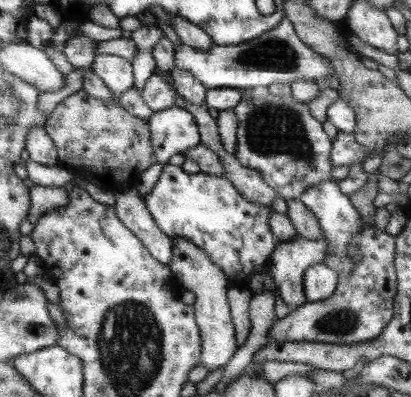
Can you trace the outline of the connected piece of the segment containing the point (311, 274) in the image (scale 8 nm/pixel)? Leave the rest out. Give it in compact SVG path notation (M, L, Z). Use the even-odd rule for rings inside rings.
M325 262L313 263L305 271L305 298L310 302L329 298L339 286L339 274Z

